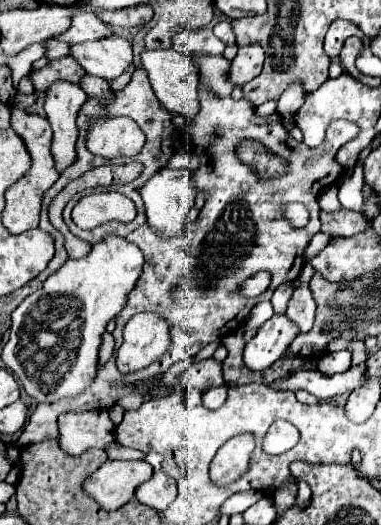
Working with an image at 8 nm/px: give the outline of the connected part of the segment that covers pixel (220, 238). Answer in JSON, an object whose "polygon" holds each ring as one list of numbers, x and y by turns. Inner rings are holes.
{"polygon":[[204,83,198,85,198,97,200,113,194,123,188,125,188,131,194,153,200,159,200,165,194,171,194,183,196,189,206,195,206,203,200,217,196,221,188,221,182,237,162,241,148,225,138,227,126,237,142,249,146,263,134,293,130,293,126,309,116,317,114,331,118,349,122,345,122,329,134,313,158,313,168,321,174,335,174,363,196,355,210,341,224,337,233,331,233,325,235,330,244,325,245,318,256,303,268,301,280,283,292,281,292,271,294,279,298,279,304,267,304,249,312,235,320,231,318,195,342,175,342,167,334,161,334,153,360,133,360,127,352,121,332,121,324,143,310,149,290,137,282,139,282,133,286,131,280,123,270,127,268,123,258,125,256,109,248,99,234,101,232,97,218,97,208,91],[246,137,258,139,266,145,266,149,286,157,290,161,286,177,278,181,258,181,250,167,242,165,234,153,236,143],[290,201,298,201,310,211,306,227,296,229,282,215,280,205],[260,271,268,271,272,275,270,287,258,297,244,297,240,293,240,285],[210,317,222,317,222,321,210,321]]}

